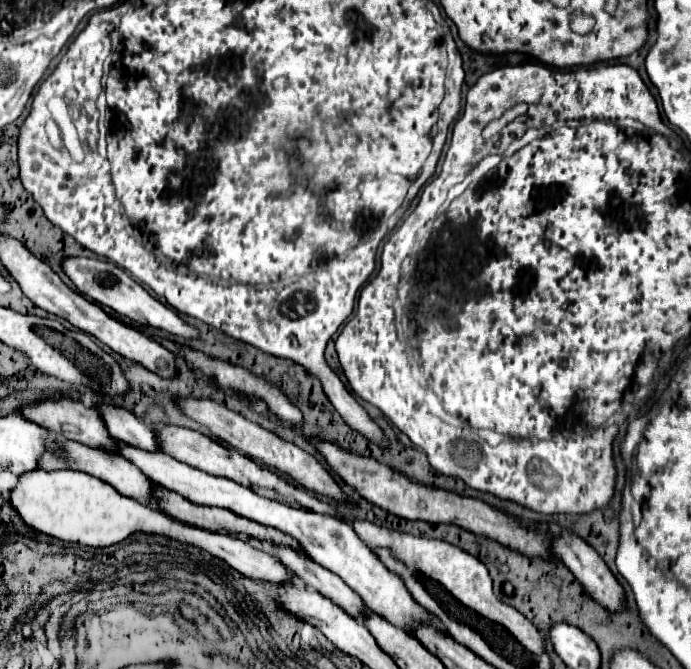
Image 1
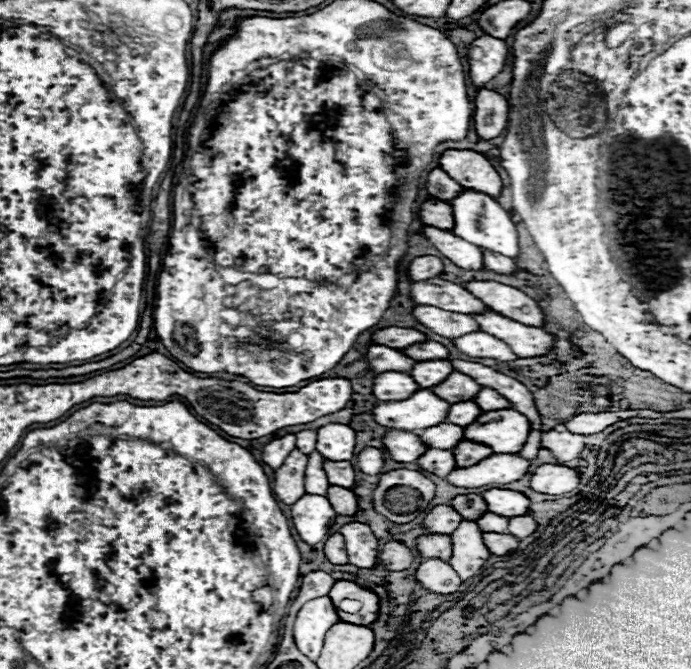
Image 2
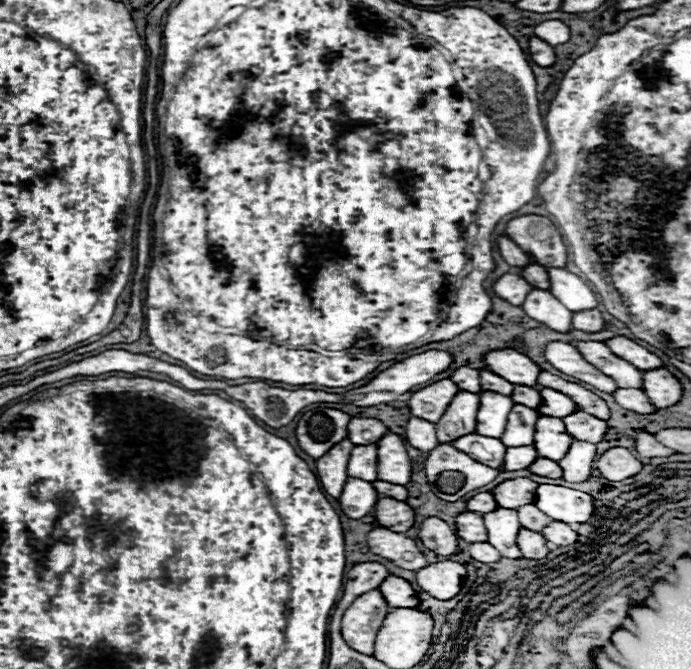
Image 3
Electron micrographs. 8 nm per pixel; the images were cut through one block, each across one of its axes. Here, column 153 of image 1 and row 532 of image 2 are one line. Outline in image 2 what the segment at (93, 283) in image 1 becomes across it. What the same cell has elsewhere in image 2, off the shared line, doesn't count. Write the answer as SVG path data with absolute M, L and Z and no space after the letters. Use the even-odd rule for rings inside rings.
M304 494L290 506L290 516L300 540L306 544L318 544L320 540L324 540L328 528L334 524L336 512L326 496Z

